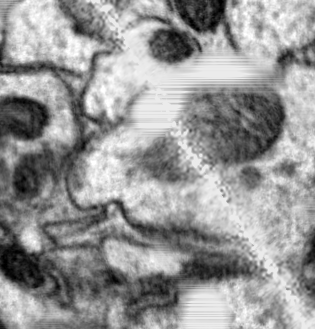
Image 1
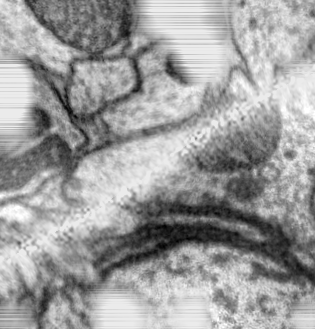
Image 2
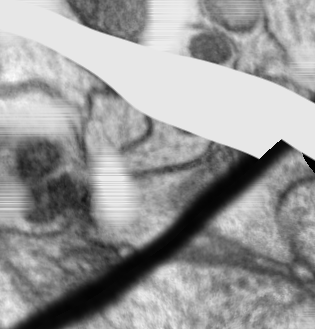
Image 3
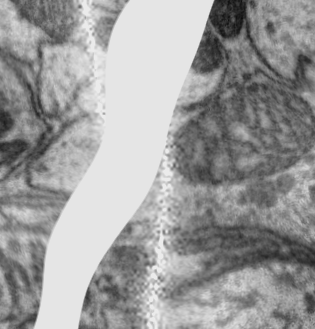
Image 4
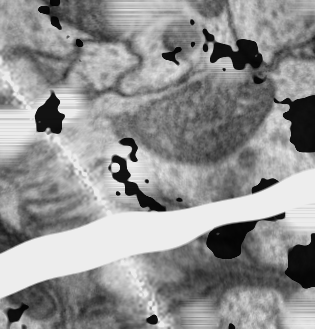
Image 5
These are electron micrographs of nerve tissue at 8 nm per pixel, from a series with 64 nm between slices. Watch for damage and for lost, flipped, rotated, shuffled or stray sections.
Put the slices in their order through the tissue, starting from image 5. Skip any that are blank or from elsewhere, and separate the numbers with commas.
5, 1, 4, 3, 2

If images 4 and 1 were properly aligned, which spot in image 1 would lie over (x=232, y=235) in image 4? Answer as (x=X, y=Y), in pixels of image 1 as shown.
(x=208, y=242)

